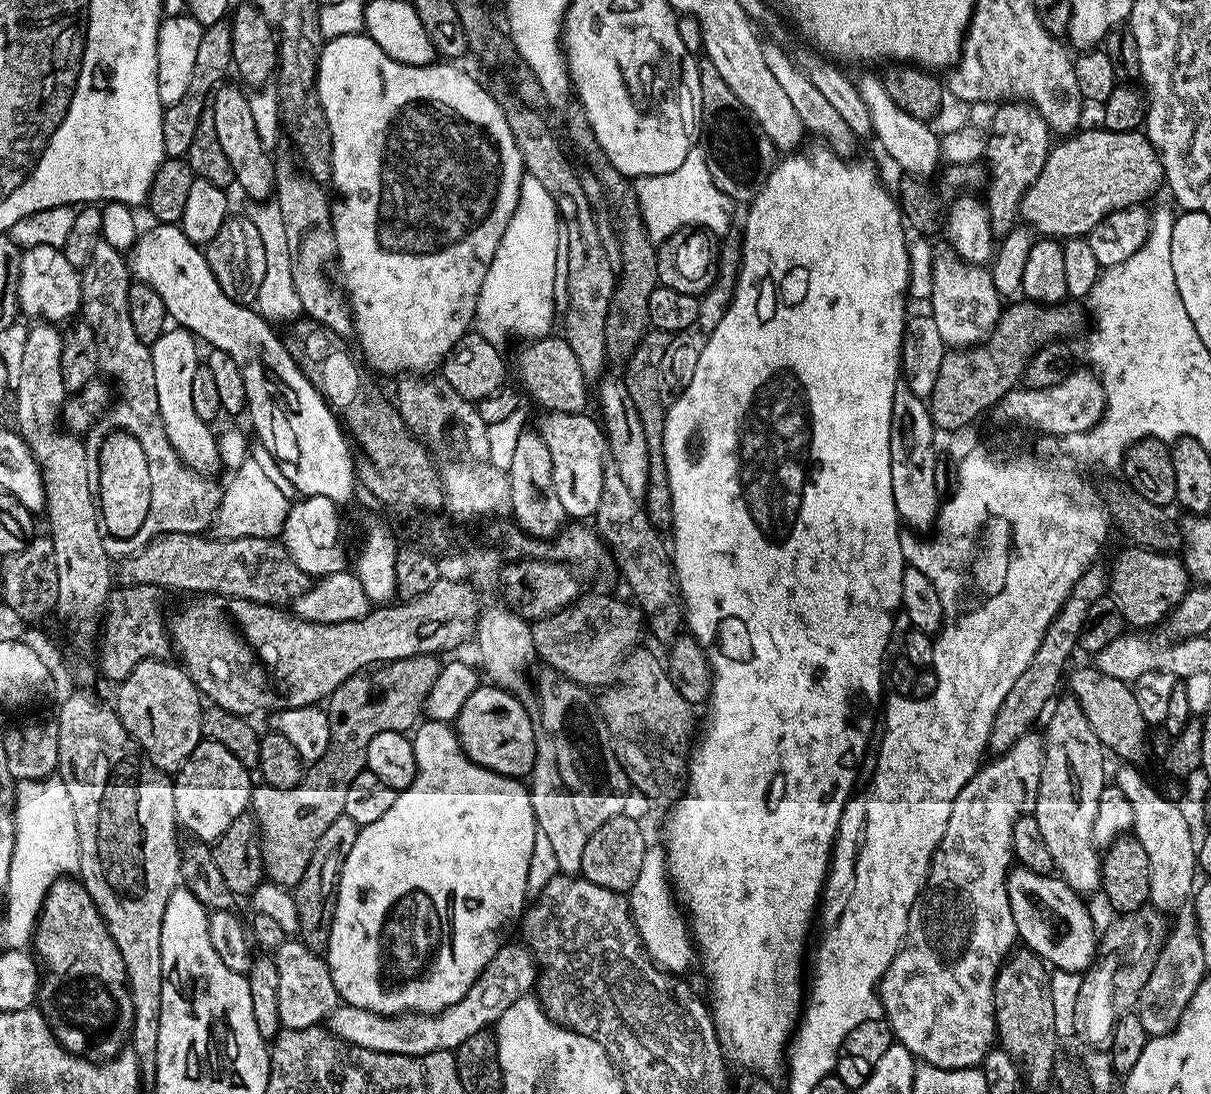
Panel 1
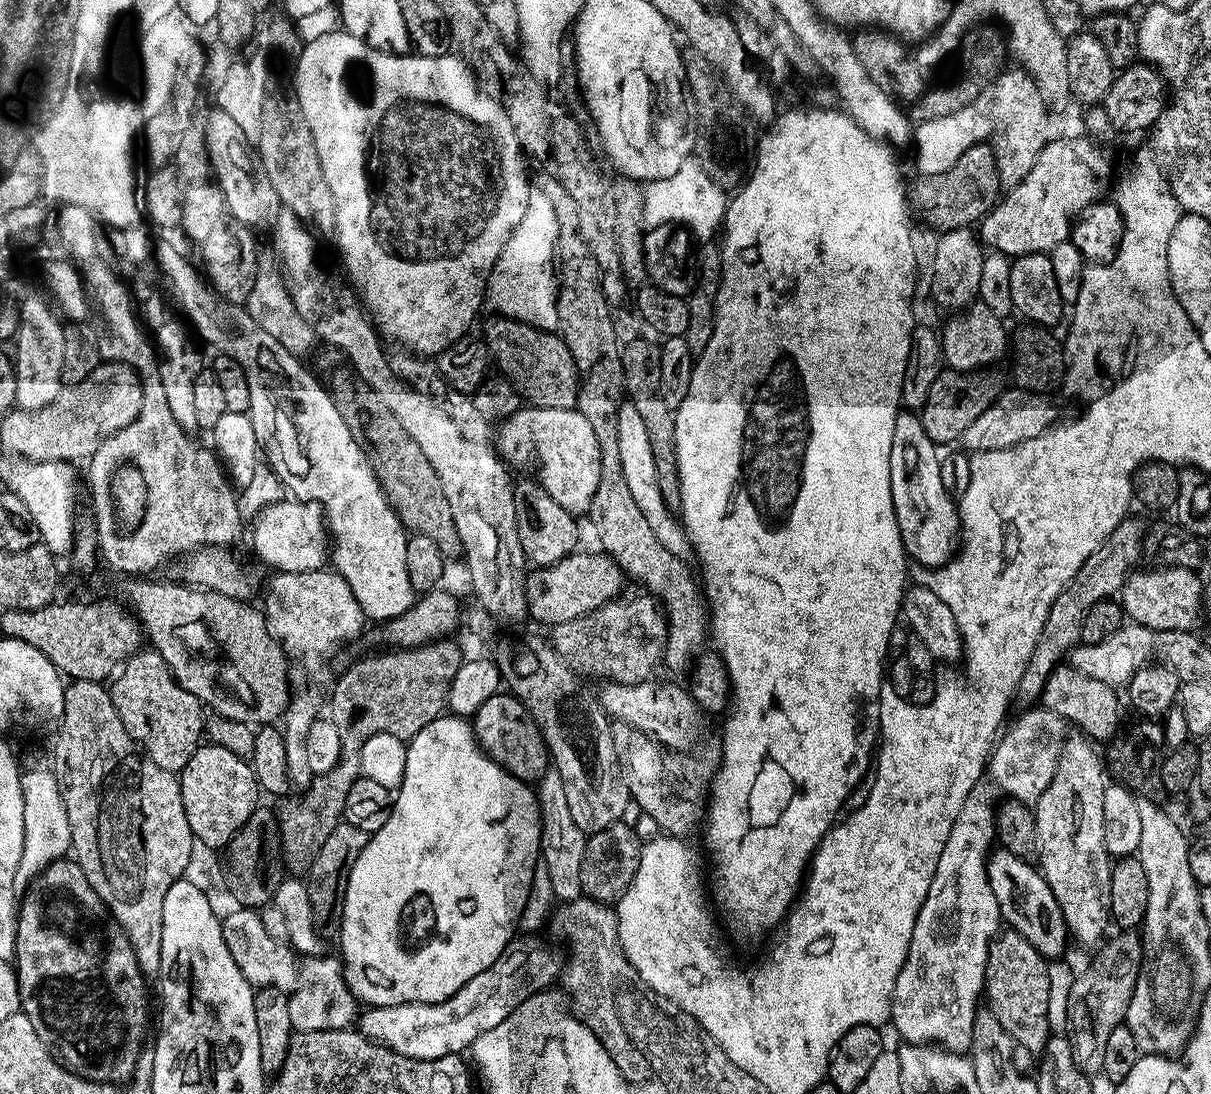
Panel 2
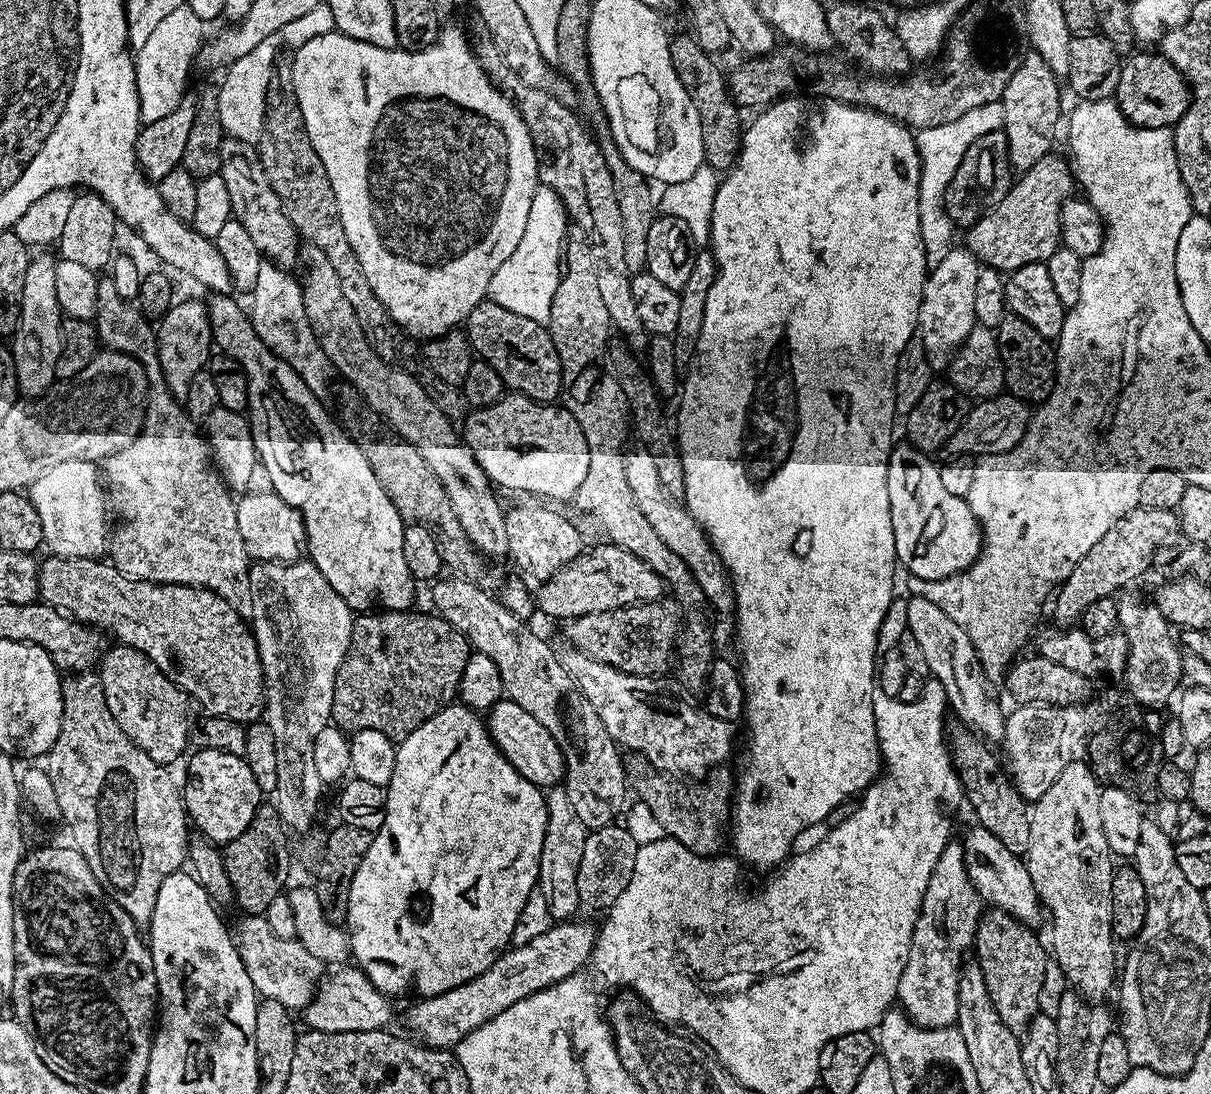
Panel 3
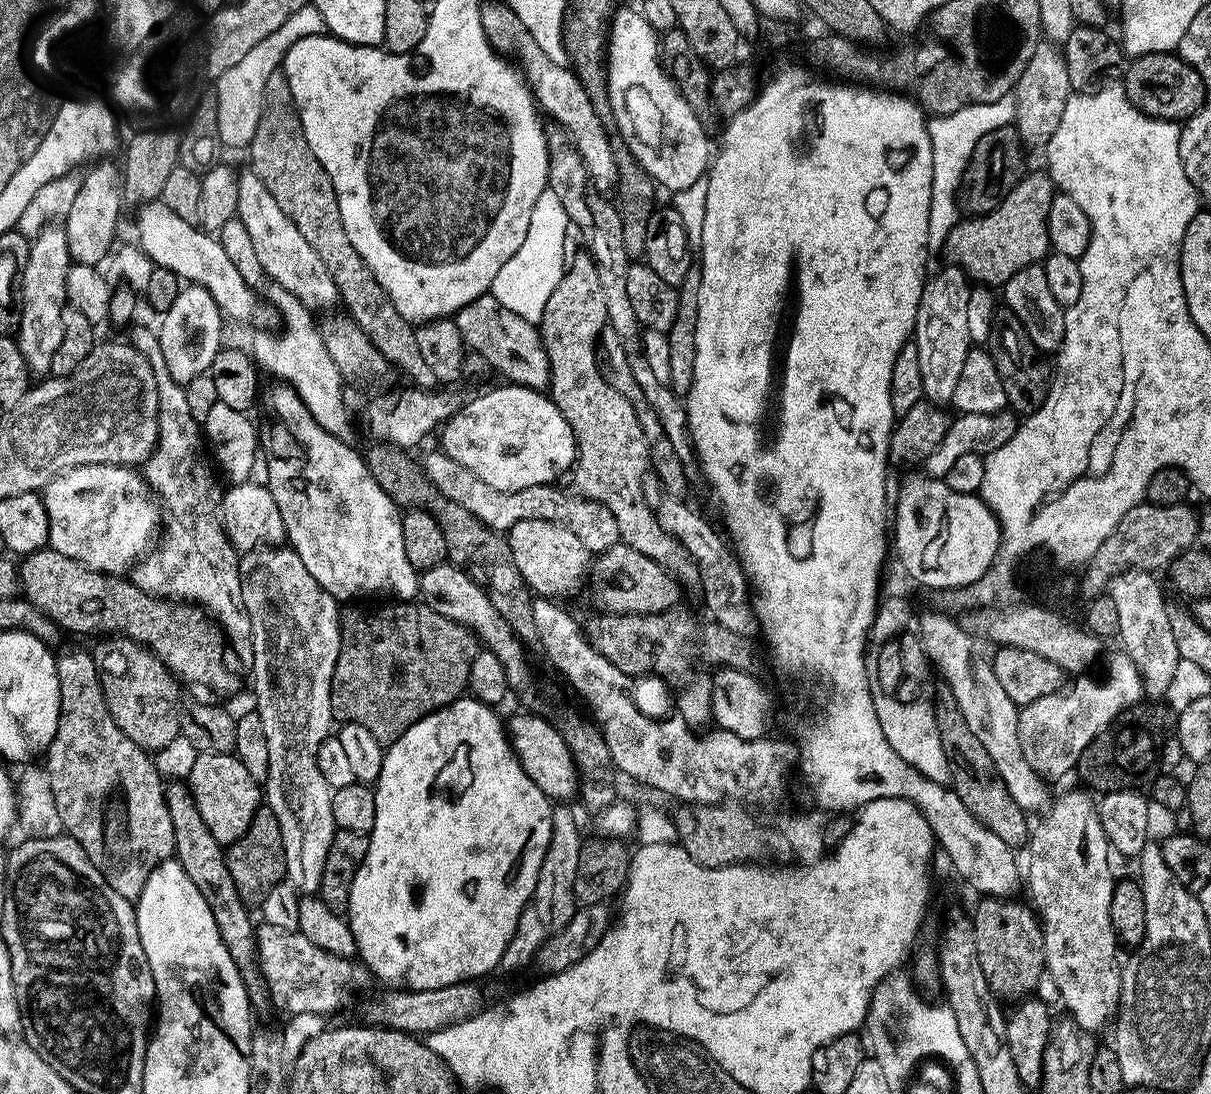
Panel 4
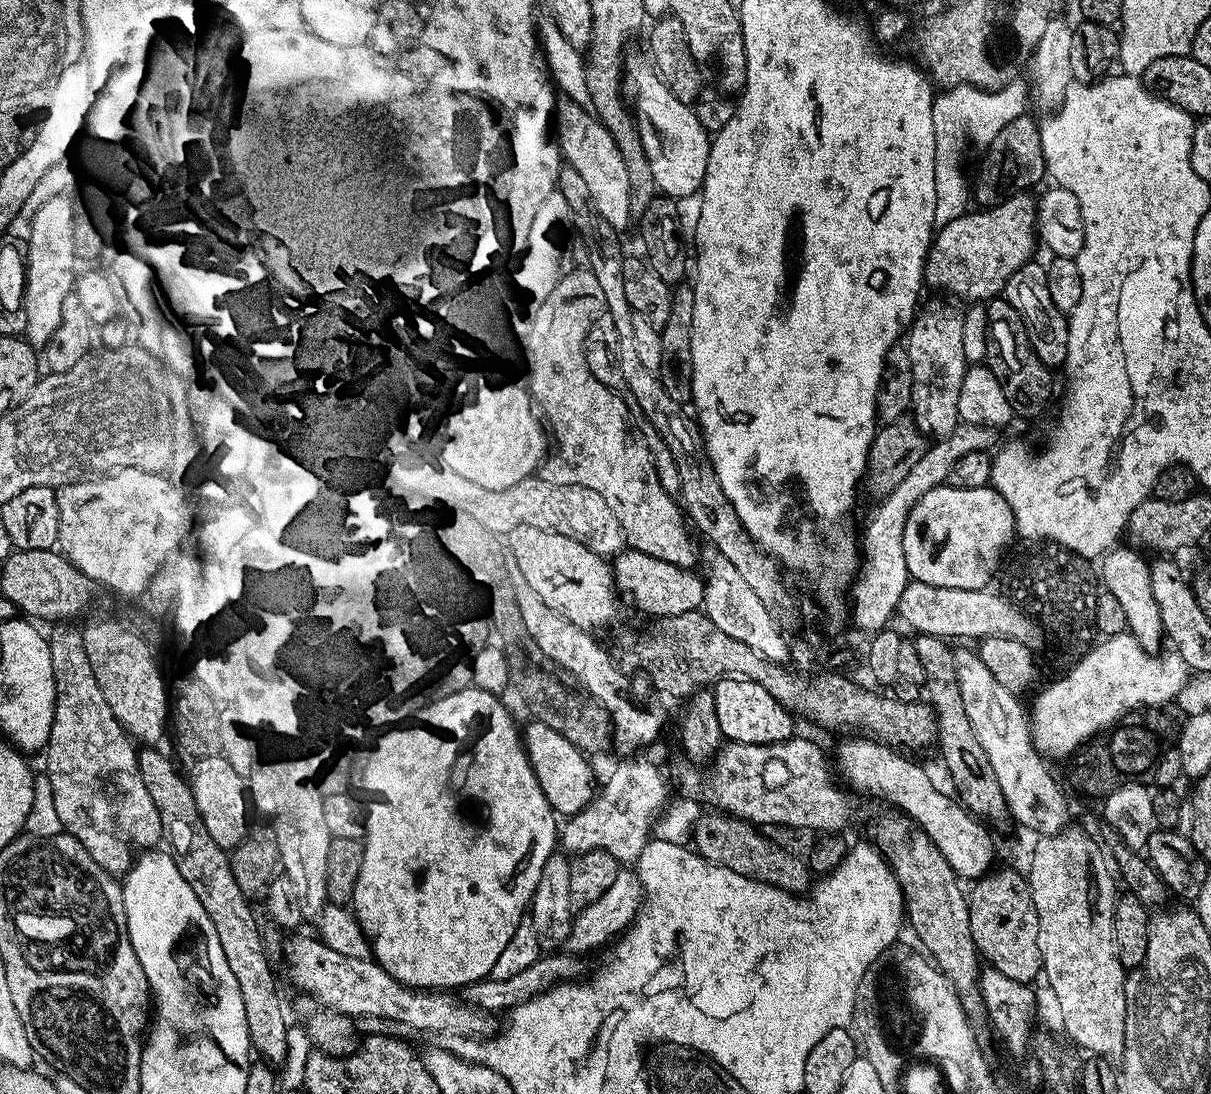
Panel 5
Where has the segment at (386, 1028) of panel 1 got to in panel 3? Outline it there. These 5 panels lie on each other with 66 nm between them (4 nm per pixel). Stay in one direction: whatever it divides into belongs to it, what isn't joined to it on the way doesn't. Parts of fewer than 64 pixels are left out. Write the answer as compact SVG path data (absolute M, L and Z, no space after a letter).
M553 923L544 934L530 939L530 942L501 951L486 971L462 986L451 988L441 996L417 999L417 1004L408 1012L411 1035L429 1048L451 1049L466 1034L514 1006L514 1002L579 973L589 963L594 932L586 925L576 923Z

